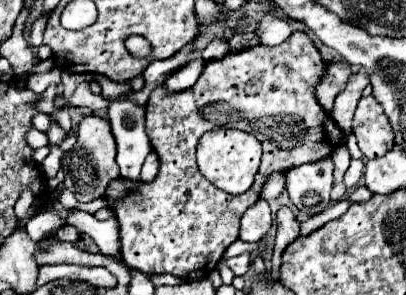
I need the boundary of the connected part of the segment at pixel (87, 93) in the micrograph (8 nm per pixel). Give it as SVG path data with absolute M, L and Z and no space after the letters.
M81 82L79 86L77 86L77 90L73 92L73 96L69 98L69 102L67 105L74 107L87 107L93 111L96 110L105 110L107 108L107 100L99 94L93 94L91 90L89 90L89 84L87 82Z

